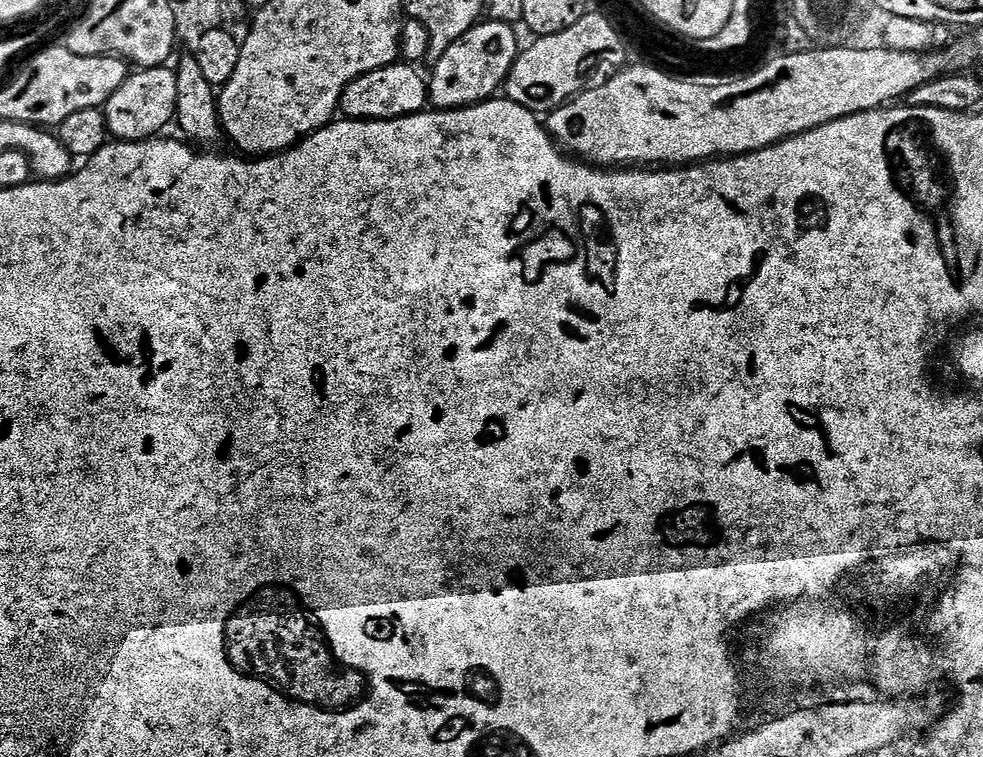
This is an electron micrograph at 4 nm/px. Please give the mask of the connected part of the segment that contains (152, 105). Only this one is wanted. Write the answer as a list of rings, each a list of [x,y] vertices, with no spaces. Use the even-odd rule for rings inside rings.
[[[171,67],[133,71],[104,103],[102,111],[106,118],[108,135],[116,142],[143,142],[159,137],[163,133],[160,131],[175,121],[177,102],[178,78]]]

